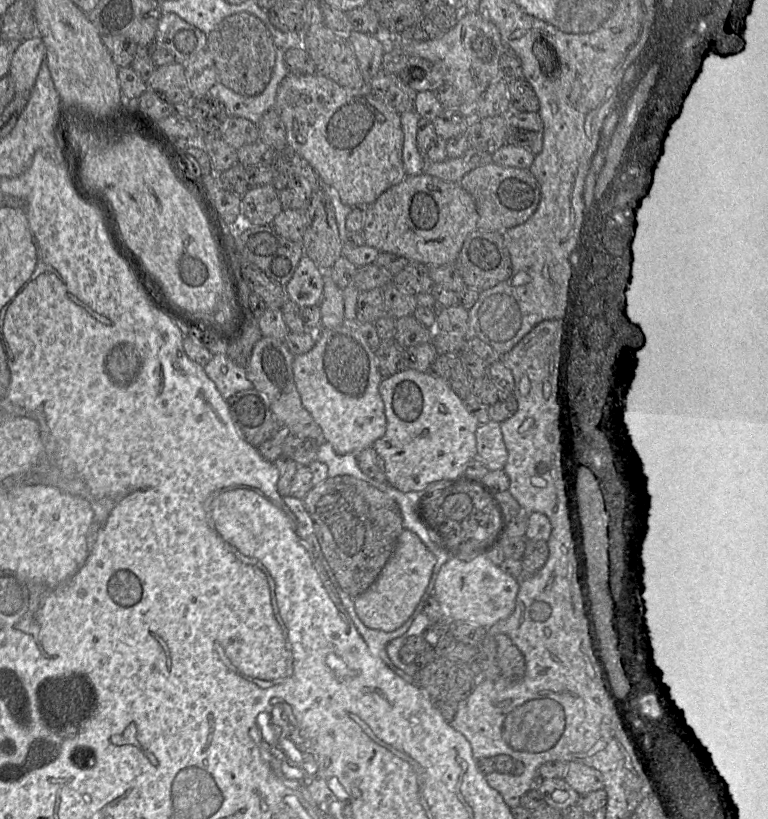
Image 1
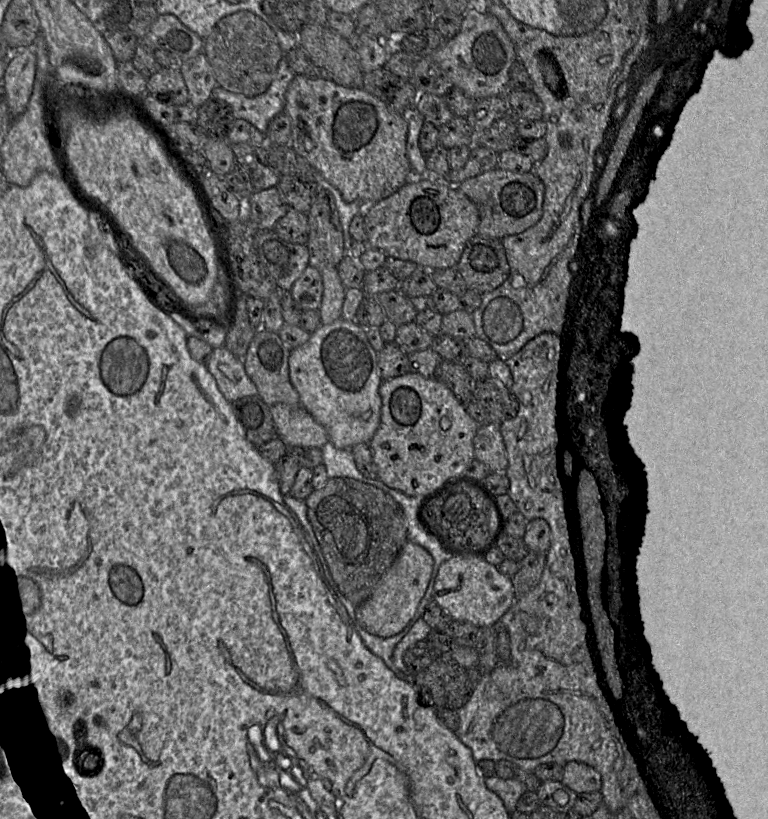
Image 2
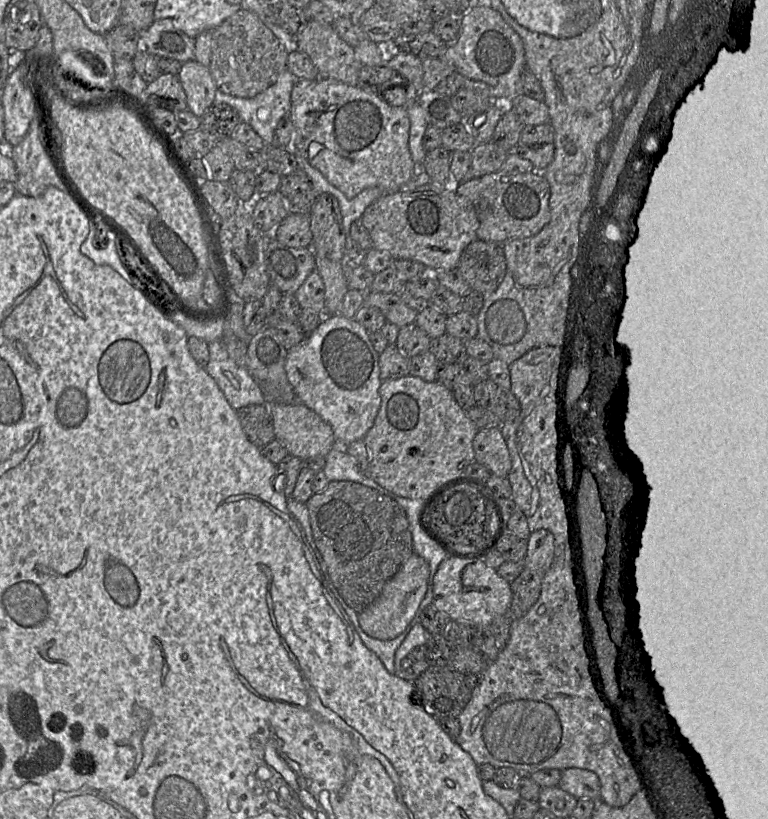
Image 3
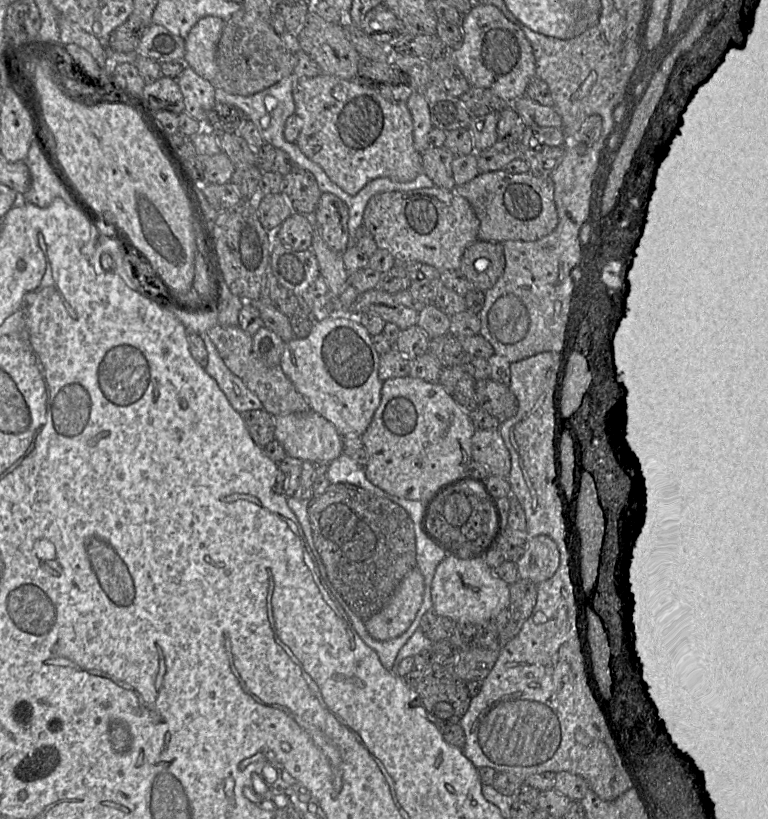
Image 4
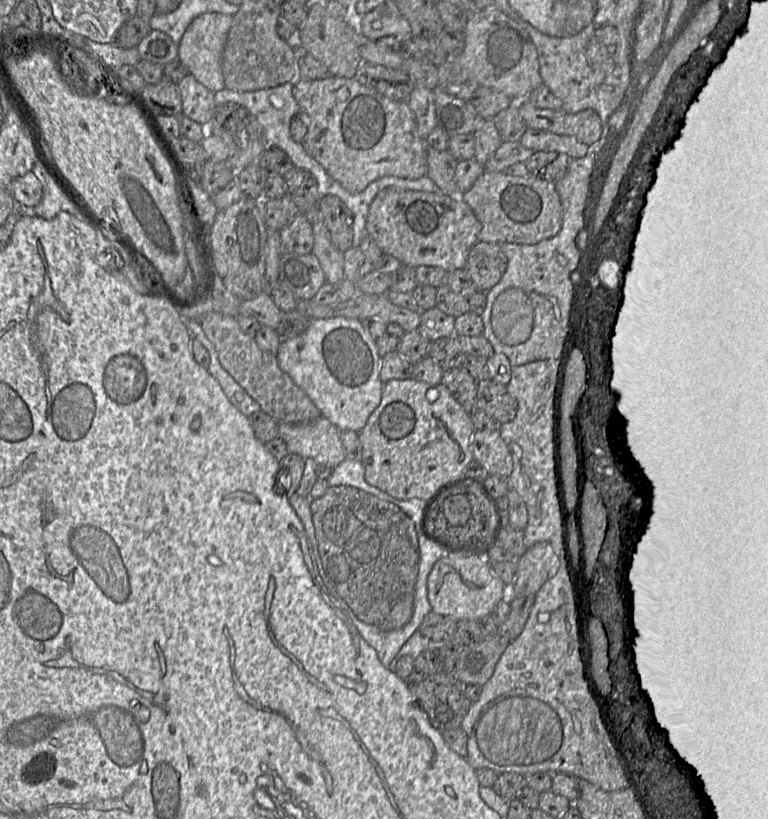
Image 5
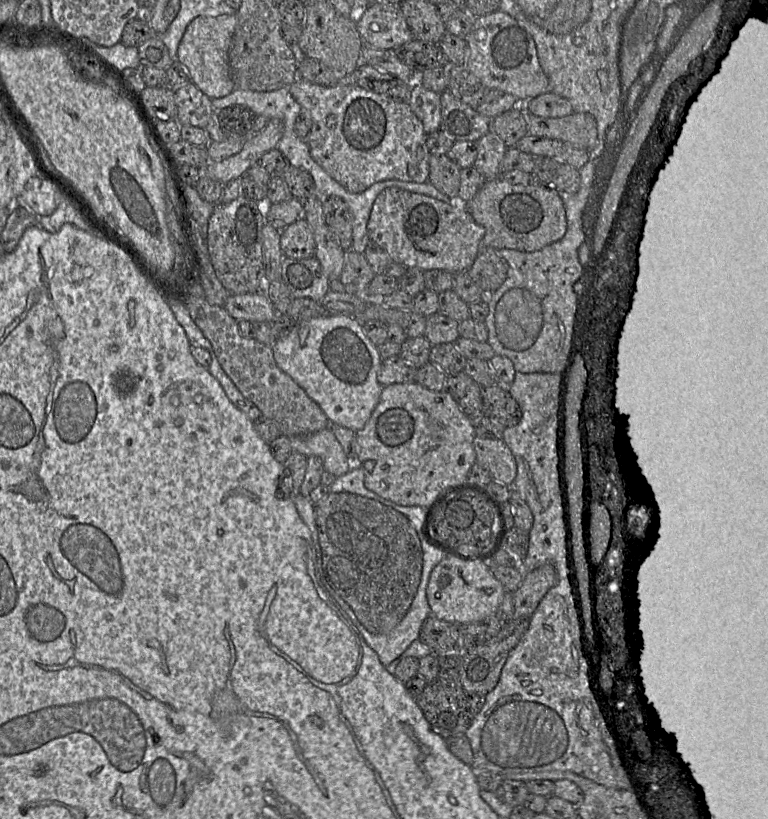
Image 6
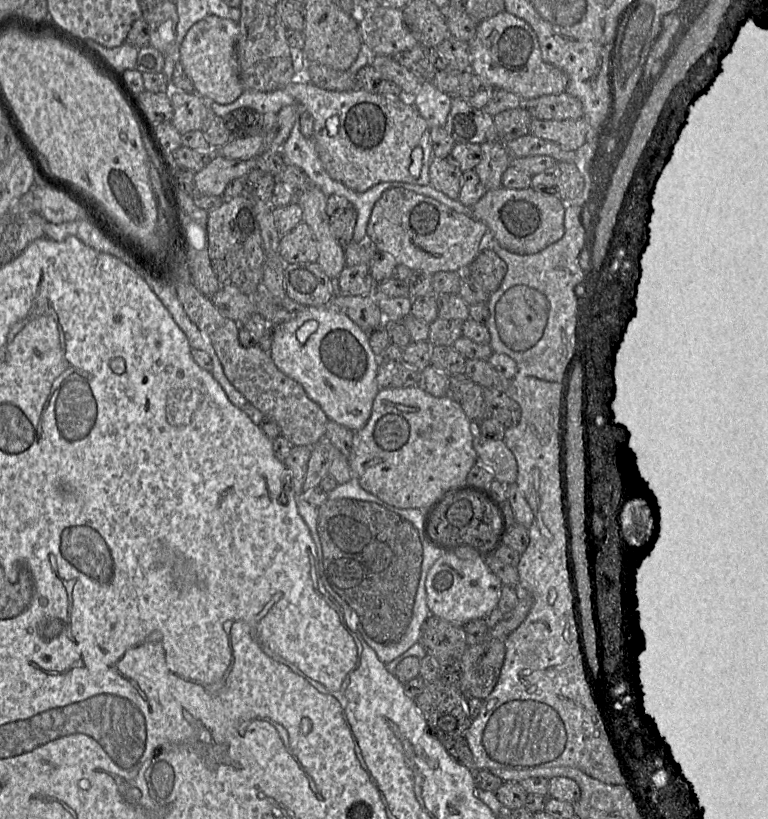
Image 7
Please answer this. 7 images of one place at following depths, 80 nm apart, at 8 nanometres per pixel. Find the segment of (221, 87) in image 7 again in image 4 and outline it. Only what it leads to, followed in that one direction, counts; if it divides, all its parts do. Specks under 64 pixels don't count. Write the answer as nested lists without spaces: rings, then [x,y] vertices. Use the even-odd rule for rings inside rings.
[[[205,16],[185,38],[184,64],[208,81],[216,75],[215,55],[224,24],[220,17]]]

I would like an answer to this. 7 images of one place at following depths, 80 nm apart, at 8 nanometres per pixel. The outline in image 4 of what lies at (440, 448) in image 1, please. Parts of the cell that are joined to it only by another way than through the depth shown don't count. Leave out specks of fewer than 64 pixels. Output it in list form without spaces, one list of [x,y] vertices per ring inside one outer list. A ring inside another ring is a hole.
[[[411,376],[388,379],[382,384],[381,403],[375,411],[369,427],[361,436],[362,443],[366,450],[365,476],[373,485],[391,495],[408,500],[423,501],[438,486],[466,471],[467,466],[473,461],[472,437],[475,431],[476,428],[469,417],[469,412],[459,406],[439,383],[428,383],[420,378]]]

